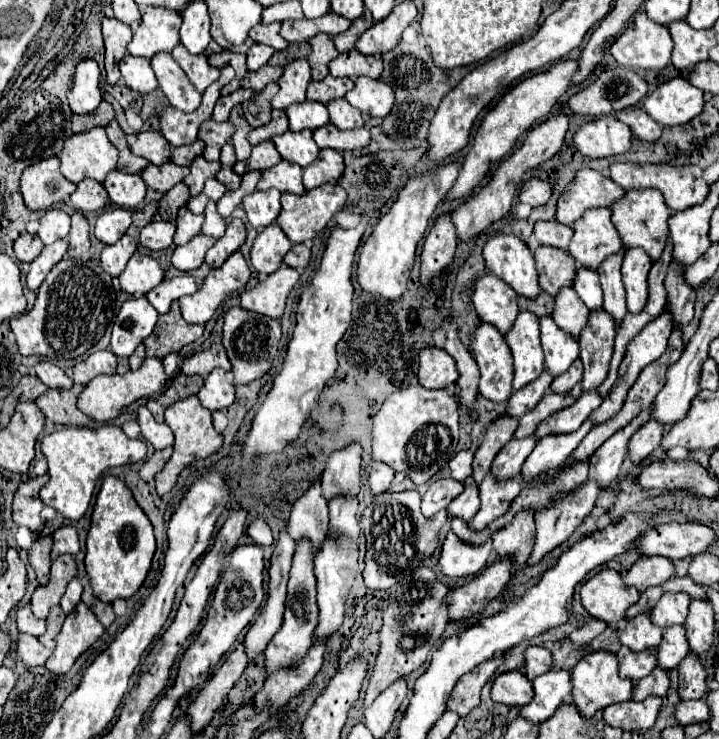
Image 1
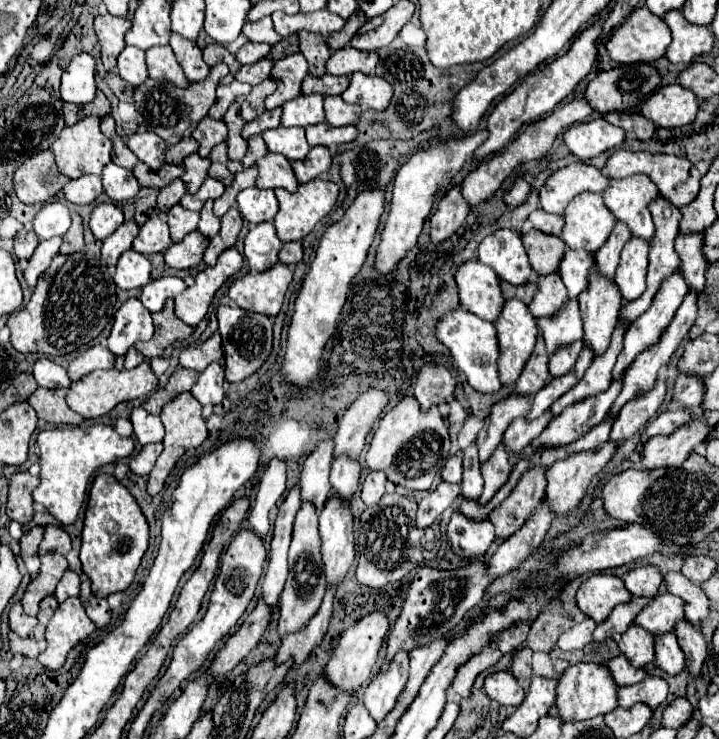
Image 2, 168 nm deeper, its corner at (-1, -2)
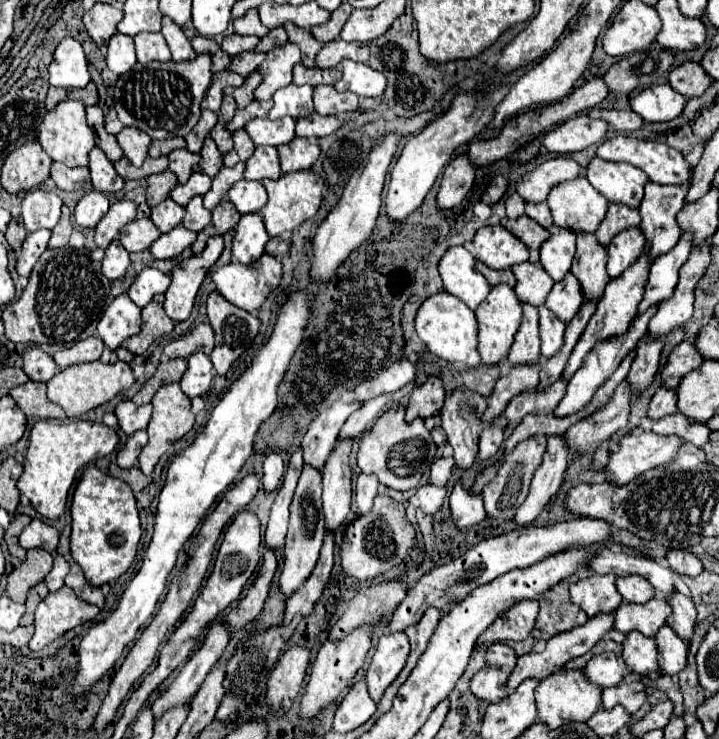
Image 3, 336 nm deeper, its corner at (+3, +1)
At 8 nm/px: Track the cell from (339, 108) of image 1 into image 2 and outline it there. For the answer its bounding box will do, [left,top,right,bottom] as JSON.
[325,96,361,126]

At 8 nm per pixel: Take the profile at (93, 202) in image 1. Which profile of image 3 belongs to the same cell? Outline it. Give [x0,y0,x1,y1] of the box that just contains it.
[51,163,89,191]

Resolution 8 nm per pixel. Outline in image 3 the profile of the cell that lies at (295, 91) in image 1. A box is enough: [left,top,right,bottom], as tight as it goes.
[255,45,301,101]

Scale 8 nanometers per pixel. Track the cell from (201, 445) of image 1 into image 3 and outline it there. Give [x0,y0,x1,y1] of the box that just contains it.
[139,383,195,475]

